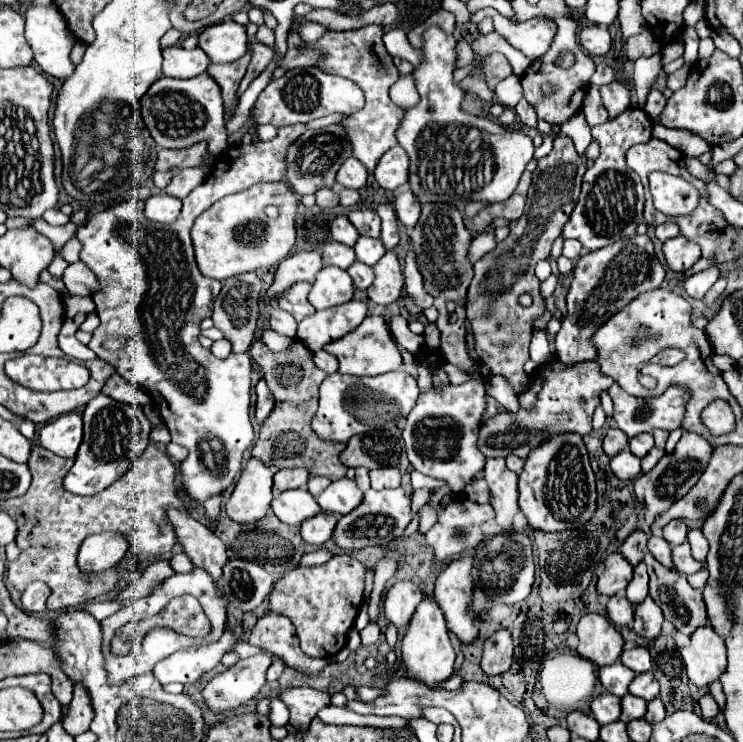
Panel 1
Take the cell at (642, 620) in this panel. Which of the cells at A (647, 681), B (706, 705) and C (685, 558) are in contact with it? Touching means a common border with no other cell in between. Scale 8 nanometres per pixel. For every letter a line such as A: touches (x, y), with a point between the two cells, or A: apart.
A: apart
B: apart
C: apart

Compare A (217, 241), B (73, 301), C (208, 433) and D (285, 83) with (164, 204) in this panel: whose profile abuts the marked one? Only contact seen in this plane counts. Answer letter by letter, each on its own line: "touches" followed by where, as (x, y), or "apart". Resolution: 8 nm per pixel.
A: apart
B: apart
C: touches (158, 221)
D: apart

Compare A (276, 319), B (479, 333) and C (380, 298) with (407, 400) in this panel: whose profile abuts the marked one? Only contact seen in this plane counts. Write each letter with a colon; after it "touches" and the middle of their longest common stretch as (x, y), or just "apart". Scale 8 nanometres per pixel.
A: apart
B: apart
C: apart

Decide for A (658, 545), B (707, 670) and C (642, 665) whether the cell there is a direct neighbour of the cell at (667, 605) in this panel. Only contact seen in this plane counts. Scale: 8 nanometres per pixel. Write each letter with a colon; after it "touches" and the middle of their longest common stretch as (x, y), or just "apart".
A: touches (658, 561)
B: touches (699, 626)
C: apart

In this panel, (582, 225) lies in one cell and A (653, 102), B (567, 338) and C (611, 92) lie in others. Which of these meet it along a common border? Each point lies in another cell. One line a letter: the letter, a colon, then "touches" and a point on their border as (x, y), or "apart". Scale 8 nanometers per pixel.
A: touches (648, 115)
B: touches (609, 244)
C: touches (619, 114)

